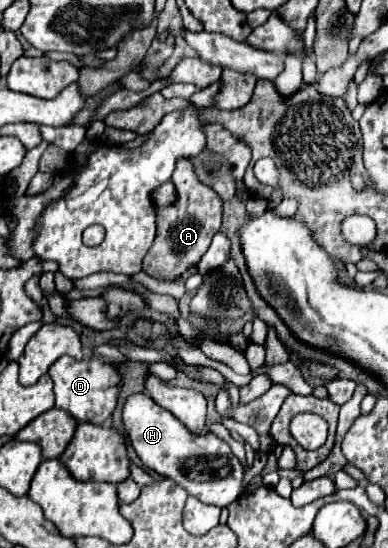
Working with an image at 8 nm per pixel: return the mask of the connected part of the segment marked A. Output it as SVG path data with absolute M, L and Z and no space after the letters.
M182 159L176 165L176 171L172 175L172 183L178 191L178 201L172 207L158 207L158 233L156 239L144 257L144 271L152 277L164 277L164 279L176 279L182 275L190 265L198 263L206 249L210 247L212 237L220 231L222 225L222 199L220 195L204 185L196 177L196 169L192 161Z

